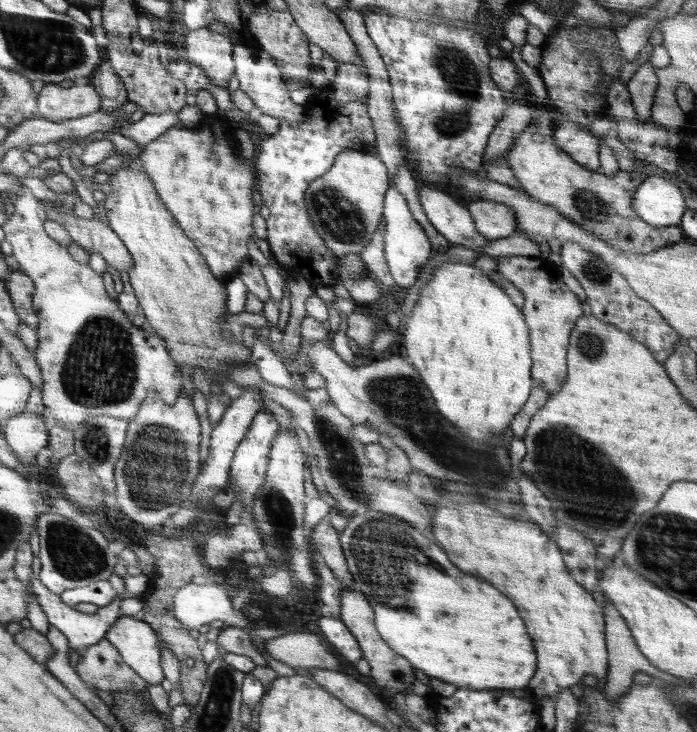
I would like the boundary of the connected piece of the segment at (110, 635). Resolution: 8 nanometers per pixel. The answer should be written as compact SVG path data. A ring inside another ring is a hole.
M122 615L108 629L105 639L110 642L123 659L138 676L147 680L151 685L158 685L165 678L163 668L160 666L160 647L162 639L157 632L147 622L144 622L140 616Z

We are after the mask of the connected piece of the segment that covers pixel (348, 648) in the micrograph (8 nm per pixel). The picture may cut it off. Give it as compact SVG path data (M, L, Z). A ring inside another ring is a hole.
M321 617L318 624L322 636L336 648L335 651L342 658L346 658L348 662L355 664L360 658L363 658L362 649L359 647L358 641L346 628L341 618Z

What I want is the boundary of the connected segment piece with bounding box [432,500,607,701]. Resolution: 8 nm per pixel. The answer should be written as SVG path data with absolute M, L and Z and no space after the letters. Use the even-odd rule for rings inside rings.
M446 500L438 504L433 522L434 536L446 550L450 562L472 576L484 578L494 588L500 588L518 608L538 656L538 670L534 680L527 684L535 700L556 696L565 688L582 685L582 678L588 674L597 676L600 681L606 678L607 646L603 608L594 601L591 593L570 576L557 543L544 536L538 524L532 524L530 520L504 518L484 504L454 504Z

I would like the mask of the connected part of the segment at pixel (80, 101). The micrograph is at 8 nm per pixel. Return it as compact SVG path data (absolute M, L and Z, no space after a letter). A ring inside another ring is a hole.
M84 81L72 88L45 85L37 98L38 114L52 121L78 118L101 110L100 96Z

